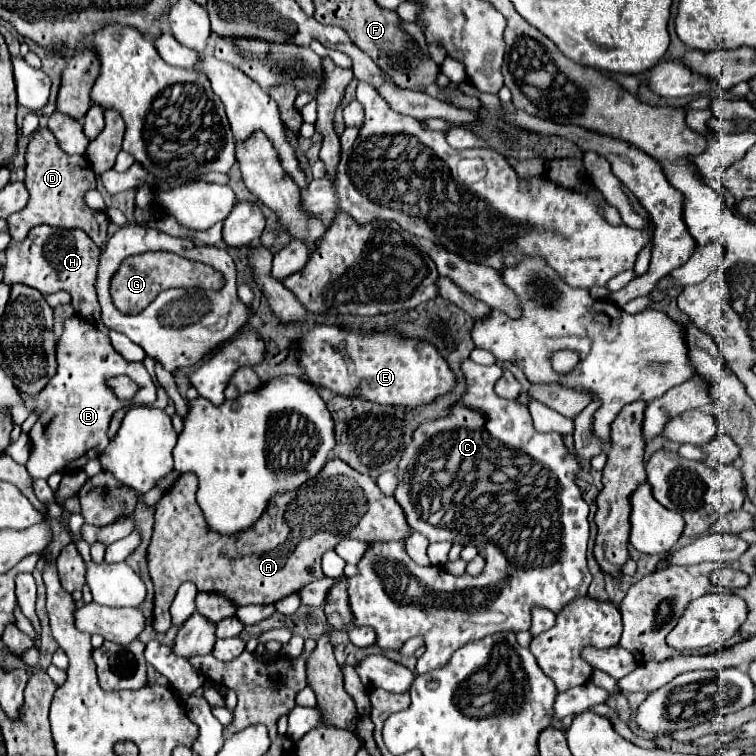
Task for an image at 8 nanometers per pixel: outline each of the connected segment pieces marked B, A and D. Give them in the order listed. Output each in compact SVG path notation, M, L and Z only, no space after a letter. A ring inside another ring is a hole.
M73 314L65 320L63 324L63 334L57 342L57 374L51 378L51 382L41 390L39 396L33 398L33 408L37 412L41 412L41 418L35 422L35 426L31 428L29 436L31 436L31 456L27 460L27 470L33 478L49 478L53 472L73 472L73 470L81 470L87 462L85 460L93 460L97 458L105 446L109 444L109 422L111 422L111 414L127 404L151 404L155 400L155 384L153 378L149 376L149 372L145 370L145 366L141 362L127 362L109 342L109 336L105 332L101 332L93 322L81 318L79 314ZM115 376L129 376L137 386L139 392L131 398L131 400L121 400L113 394L113 390L107 386L107 382Z
M333 458L329 460L323 470L313 478L307 480L301 490L293 490L281 496L275 496L259 522L237 536L223 538L211 530L203 522L203 512L195 502L197 478L193 474L181 474L175 484L163 492L161 500L155 504L155 526L151 544L147 548L147 566L149 576L155 586L153 598L153 628L157 632L165 632L171 628L171 598L175 598L175 590L183 582L193 582L199 592L217 592L225 596L235 606L245 604L275 604L281 598L299 592L305 584L321 578L321 556L327 550L335 550L335 546L345 538L355 538L367 544L373 542L391 542L391 540L405 540L411 534L411 526L407 524L405 512L393 496L385 496L371 476L353 470L347 462Z
M39 128L27 146L25 162L27 162L25 186L29 190L29 204L19 214L13 214L11 220L7 220L11 240L21 242L23 238L27 238L27 232L31 228L47 224L53 228L67 228L67 230L79 228L87 232L95 244L105 244L109 226L107 214L89 210L87 204L83 202L83 190L95 186L95 172L91 170L89 160L83 156L65 154L63 150L59 150L55 136L47 128Z

